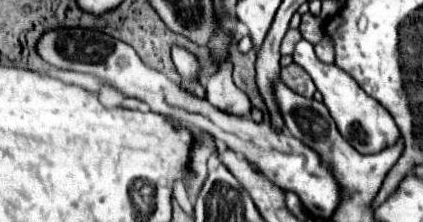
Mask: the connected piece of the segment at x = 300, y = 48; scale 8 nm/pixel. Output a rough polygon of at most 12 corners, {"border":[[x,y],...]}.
{"border":[[305,39],[301,65],[339,133],[363,155],[393,145],[391,113]]}

